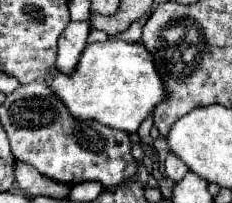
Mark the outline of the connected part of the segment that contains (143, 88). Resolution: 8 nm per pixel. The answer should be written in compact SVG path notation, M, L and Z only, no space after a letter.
M123 40L87 44L73 74L55 70L45 78L45 84L65 104L75 120L95 120L129 134L135 134L139 124L153 112L153 106L165 98L161 78L149 52L139 46L139 42L129 44Z

